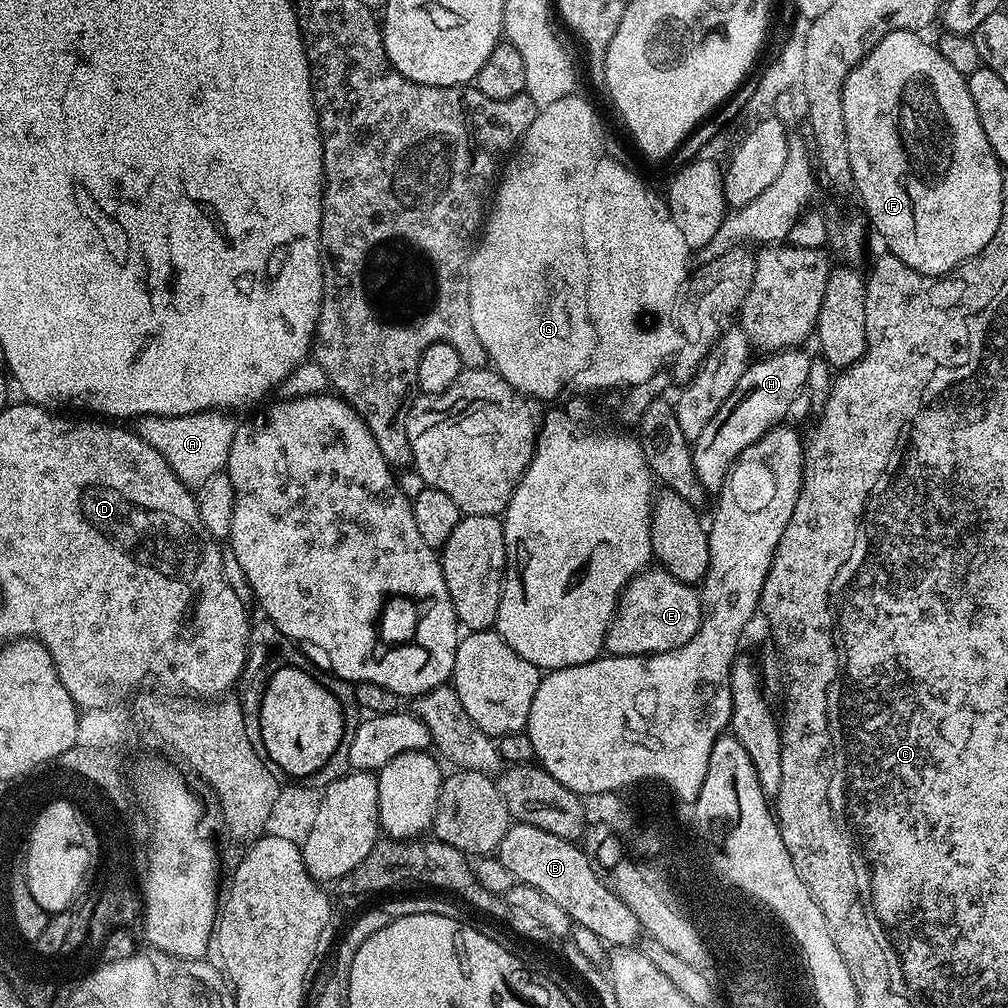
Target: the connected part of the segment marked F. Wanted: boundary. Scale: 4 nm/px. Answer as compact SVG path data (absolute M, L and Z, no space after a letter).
M894 30L878 41L867 54L860 59L858 66L850 70L844 79L842 89L842 114L846 122L846 142L850 150L850 170L855 195L860 195L864 203L863 211L866 220L878 235L884 239L884 244L891 255L896 256L910 270L923 276L946 276L959 268L970 258L974 258L994 238L998 230L998 222L1002 218L1002 198L1006 195L1004 176L1000 159L990 150L990 142L986 142L986 134L982 131L982 122L978 122L978 110L974 110L974 101L970 98L970 90L965 76L958 74L946 58L937 50L935 43L930 39L923 40L919 31Z

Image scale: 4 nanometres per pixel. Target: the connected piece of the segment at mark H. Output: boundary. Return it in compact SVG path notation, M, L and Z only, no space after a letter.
M799 347L786 348L783 352L771 353L761 357L758 362L749 363L735 390L693 443L692 464L707 491L719 491L738 454L753 445L769 429L777 427L791 410L796 395L799 397L805 391L813 357L800 351Z

